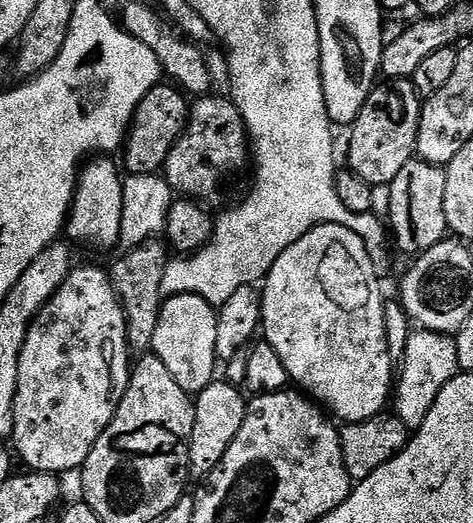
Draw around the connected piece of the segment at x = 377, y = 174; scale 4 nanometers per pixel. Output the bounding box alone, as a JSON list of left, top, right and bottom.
[349,79,423,185]

